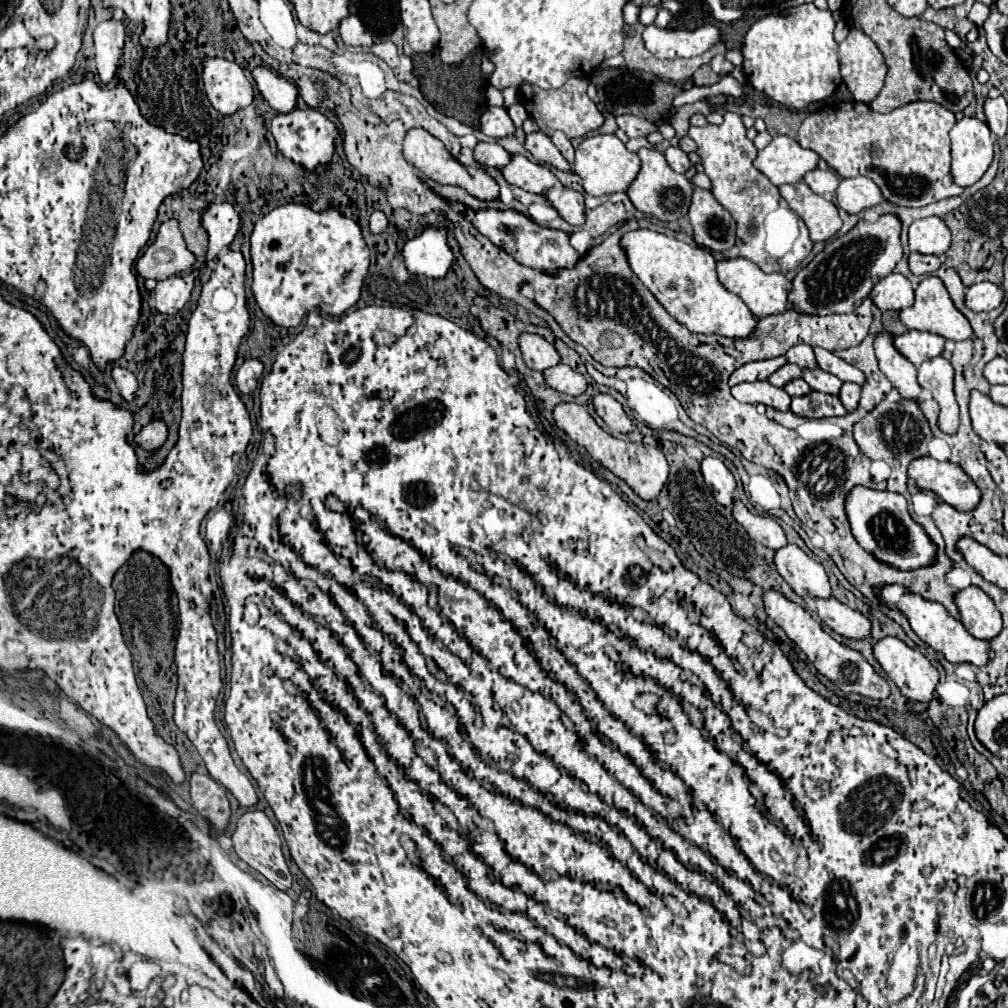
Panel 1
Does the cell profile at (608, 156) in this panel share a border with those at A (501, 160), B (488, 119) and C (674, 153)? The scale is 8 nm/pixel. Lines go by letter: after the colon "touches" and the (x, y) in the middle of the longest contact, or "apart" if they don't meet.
A: apart
B: apart
C: apart

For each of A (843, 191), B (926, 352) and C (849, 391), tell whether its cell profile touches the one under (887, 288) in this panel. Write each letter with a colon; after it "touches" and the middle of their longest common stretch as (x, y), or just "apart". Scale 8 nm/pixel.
A: apart
B: apart
C: apart

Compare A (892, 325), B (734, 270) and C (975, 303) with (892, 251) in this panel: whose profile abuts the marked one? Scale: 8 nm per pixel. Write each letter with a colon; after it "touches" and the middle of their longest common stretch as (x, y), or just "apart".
A: apart
B: touches (788, 294)
C: apart

